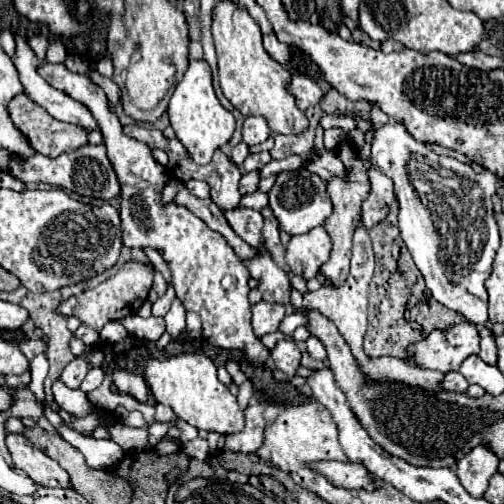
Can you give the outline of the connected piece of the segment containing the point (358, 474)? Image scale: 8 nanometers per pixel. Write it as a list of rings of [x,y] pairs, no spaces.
[[[317,462],[313,464],[315,470],[319,470],[321,474],[325,474],[335,486],[343,486],[343,488],[365,488],[365,490],[373,490],[375,484],[369,480],[369,472],[363,464],[359,462]]]

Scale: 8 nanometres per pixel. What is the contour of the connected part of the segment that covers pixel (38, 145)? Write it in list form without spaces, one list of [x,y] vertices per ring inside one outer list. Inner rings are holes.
[[[17,94],[9,106],[7,106],[7,112],[13,120],[13,124],[17,126],[17,130],[31,142],[31,146],[35,148],[35,152],[43,154],[43,156],[49,156],[49,158],[57,158],[59,154],[65,154],[65,152],[73,152],[81,146],[87,144],[87,132],[77,126],[77,124],[65,124],[65,122],[59,122],[55,118],[51,118],[41,106],[33,104],[25,94]]]

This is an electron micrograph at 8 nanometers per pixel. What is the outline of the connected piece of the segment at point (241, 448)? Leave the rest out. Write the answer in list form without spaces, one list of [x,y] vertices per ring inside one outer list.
[[[253,402],[245,410],[245,428],[239,434],[227,436],[225,448],[231,452],[243,452],[251,454],[263,444],[263,430],[265,430],[265,420],[263,420],[263,404]]]

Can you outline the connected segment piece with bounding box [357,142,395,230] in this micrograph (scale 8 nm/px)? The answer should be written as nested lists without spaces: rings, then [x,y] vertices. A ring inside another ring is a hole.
[[[365,142],[357,152],[359,152],[359,158],[363,160],[367,176],[371,180],[371,192],[369,192],[367,200],[363,202],[363,214],[361,214],[361,222],[369,230],[387,216],[389,206],[395,202],[393,180],[389,180],[385,174],[381,174],[381,172],[377,172],[377,168],[373,168],[371,142]]]

